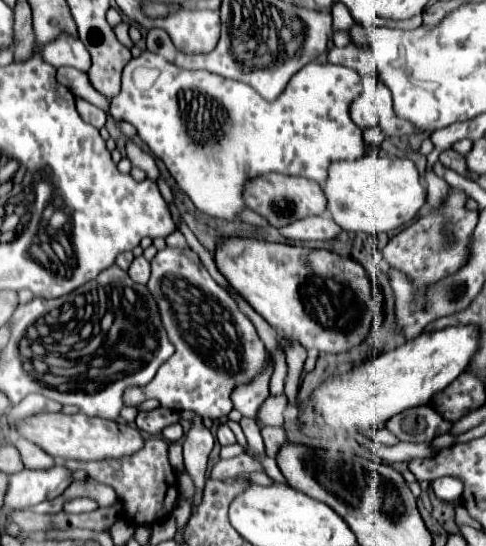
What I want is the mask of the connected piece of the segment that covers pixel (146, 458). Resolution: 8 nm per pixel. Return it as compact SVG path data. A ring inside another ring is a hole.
M147 437L145 445L133 453L133 455L125 455L119 459L103 459L103 461L65 461L65 467L69 469L85 469L89 477L111 485L117 491L117 497L123 501L123 509L129 517L129 521L133 521L135 525L153 525L157 521L161 521L161 517L169 515L177 497L179 497L179 489L177 489L177 475L169 465L167 459L167 441L159 439L159 437Z

